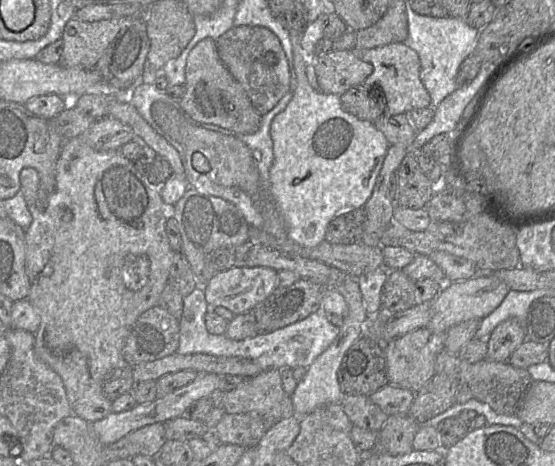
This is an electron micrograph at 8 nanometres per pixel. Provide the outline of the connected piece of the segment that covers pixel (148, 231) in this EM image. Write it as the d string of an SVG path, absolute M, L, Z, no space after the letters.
M78 137L64 141L56 163L55 179L55 189L47 199L46 208L40 211L36 205L40 181L39 173L33 168L24 168L20 173L21 192L32 215L32 223L25 233L25 270L30 283L30 292L27 299L41 318L40 326L33 334L35 337L34 349L37 357L61 377L72 414L93 423L104 419L112 412L113 401L104 396L103 383L108 373L125 363L122 350L132 326L143 312L158 305L159 298L168 284L170 267L175 252L170 247L165 223L167 218L170 217L168 209L172 206L167 206L162 201L159 188L150 184L119 150L95 150L83 143Z

